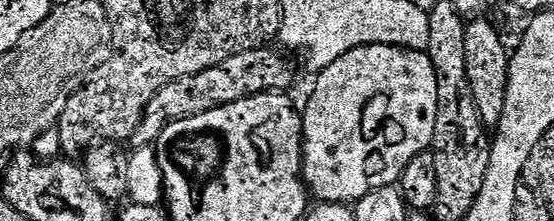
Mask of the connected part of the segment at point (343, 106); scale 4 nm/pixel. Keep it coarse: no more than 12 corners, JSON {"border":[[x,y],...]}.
{"border":[[352,49],[302,109],[320,203],[395,186],[428,153],[426,55]]}

